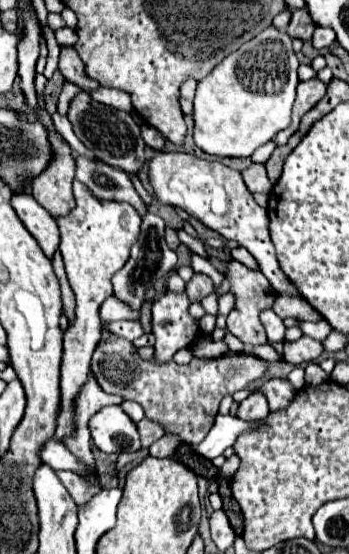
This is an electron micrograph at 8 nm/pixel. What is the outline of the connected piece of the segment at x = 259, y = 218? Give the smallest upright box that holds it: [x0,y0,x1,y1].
[148,152,300,296]

